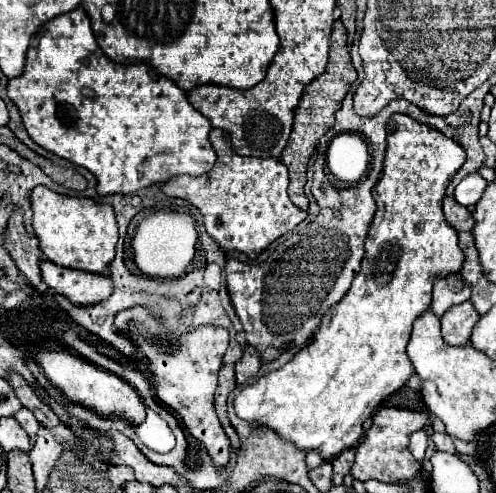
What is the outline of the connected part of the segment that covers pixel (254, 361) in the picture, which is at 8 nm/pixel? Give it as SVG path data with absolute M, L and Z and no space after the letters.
M247 346L243 350L243 356L241 360L235 364L235 378L237 378L237 384L245 384L249 378L253 378L257 372L259 372L259 354L253 346Z

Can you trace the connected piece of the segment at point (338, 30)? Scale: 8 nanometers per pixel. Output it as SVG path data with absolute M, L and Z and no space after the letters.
M335 20L333 24L333 34L331 34L331 52L329 52L329 64L325 68L323 74L319 74L319 78L315 78L313 82L307 84L301 102L297 106L295 112L295 120L293 120L293 130L289 136L289 144L285 146L281 160L283 164L289 168L289 198L291 202L301 208L307 210L309 208L309 200L303 192L303 186L307 182L305 174L307 174L307 162L311 158L311 154L315 152L315 146L319 142L319 138L335 124L335 114L345 98L345 94L349 92L351 84L357 80L357 72L351 64L351 54L349 54L349 42L347 42L347 32L345 26Z

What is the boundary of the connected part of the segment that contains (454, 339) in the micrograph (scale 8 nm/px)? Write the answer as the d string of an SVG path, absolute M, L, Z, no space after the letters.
M463 302L457 306L451 306L441 316L441 328L443 328L443 340L451 346L465 346L469 344L469 336L473 326L479 320L479 312L473 310L471 302Z

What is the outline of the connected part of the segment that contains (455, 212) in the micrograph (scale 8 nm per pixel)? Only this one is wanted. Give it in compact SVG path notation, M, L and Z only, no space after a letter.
M445 198L443 200L443 212L445 212L445 220L457 230L457 232L469 232L469 230L473 230L473 226L475 226L475 220L473 220L473 214L465 208L465 206L461 206L461 204L457 204L457 200L455 198Z

